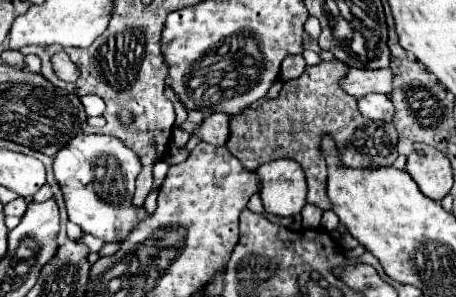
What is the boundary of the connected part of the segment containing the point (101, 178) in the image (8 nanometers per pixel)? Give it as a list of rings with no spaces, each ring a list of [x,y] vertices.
[[[76,134],[54,156],[52,170],[64,196],[68,218],[86,234],[108,242],[124,240],[140,220],[148,218],[144,208],[132,206],[134,182],[142,170],[142,162],[138,154],[126,148],[118,138],[102,134]]]

